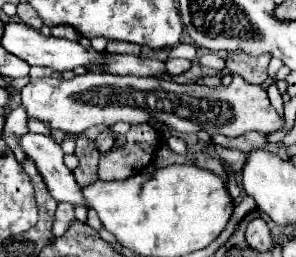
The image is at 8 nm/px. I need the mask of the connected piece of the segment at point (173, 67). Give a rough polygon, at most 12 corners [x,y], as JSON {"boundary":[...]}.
{"boundary":[[184,58],[166,60],[166,68],[172,76],[190,70],[192,60]]}

